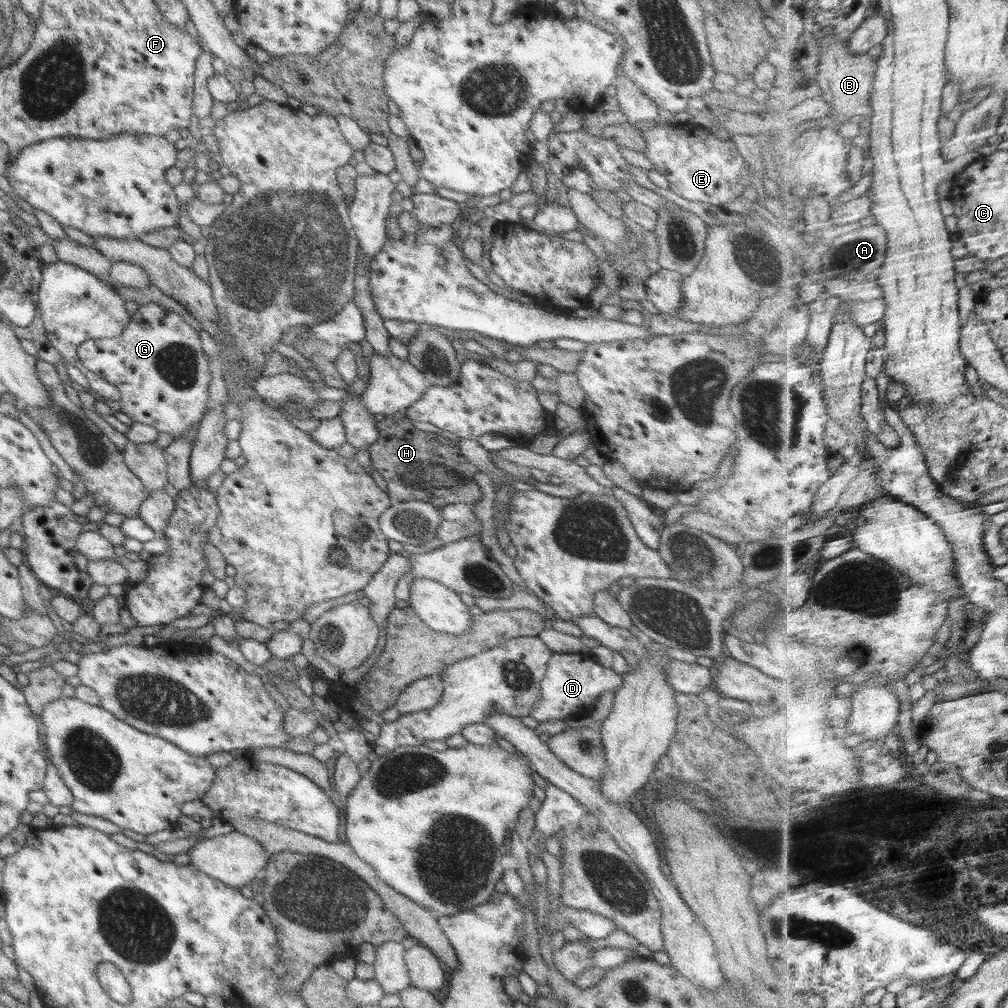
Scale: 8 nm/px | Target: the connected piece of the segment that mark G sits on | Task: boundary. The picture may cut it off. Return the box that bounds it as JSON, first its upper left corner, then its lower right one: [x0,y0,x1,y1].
[76,303,211,438]

